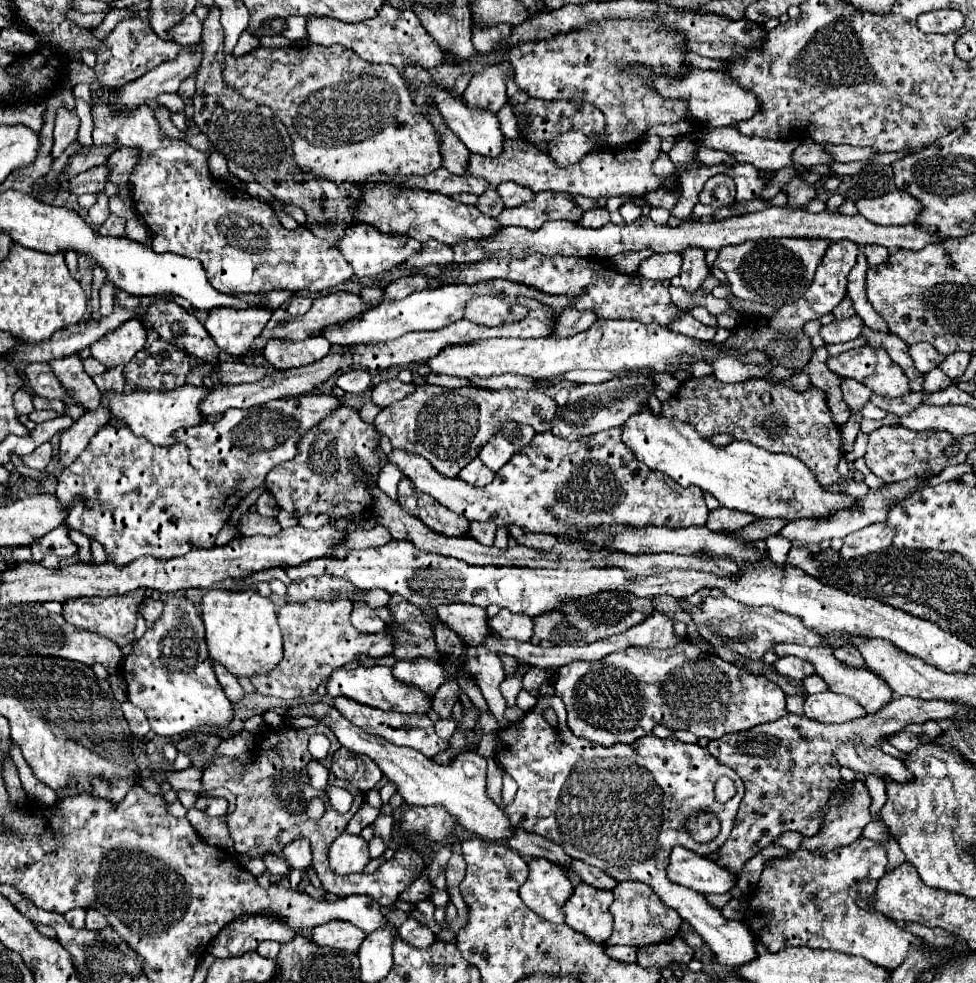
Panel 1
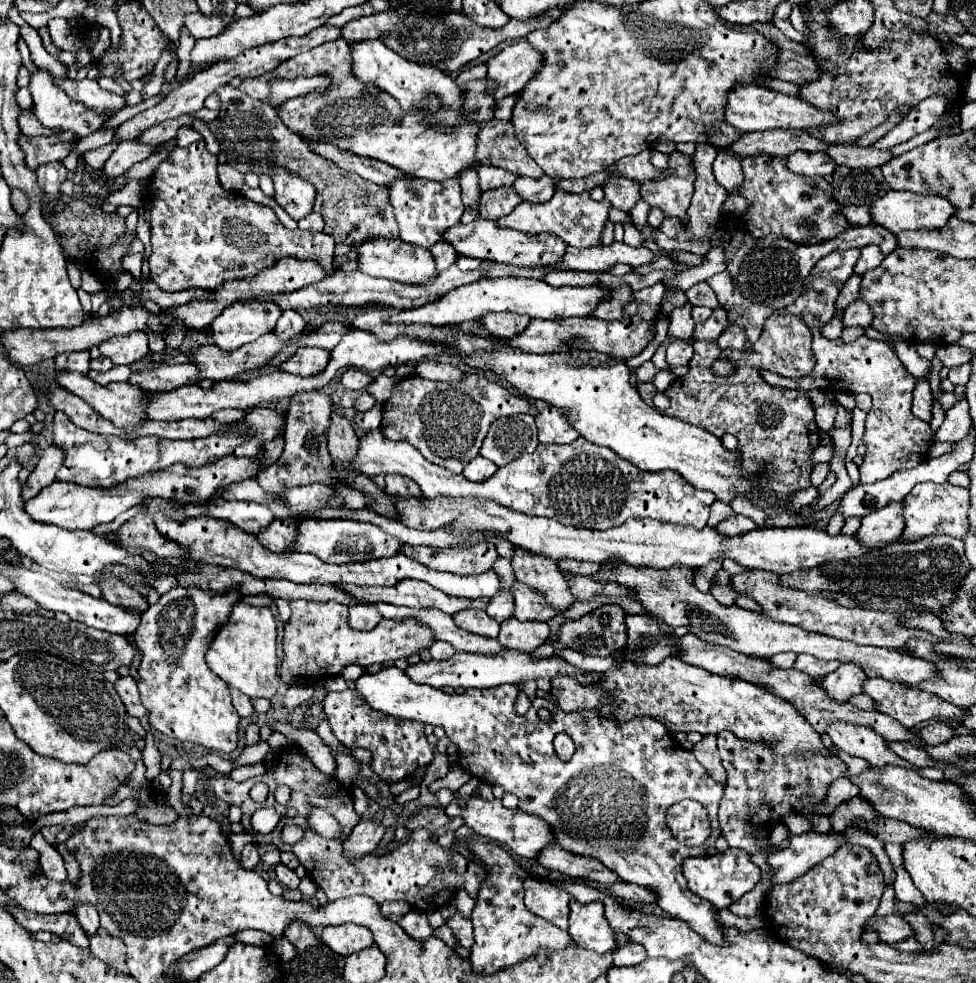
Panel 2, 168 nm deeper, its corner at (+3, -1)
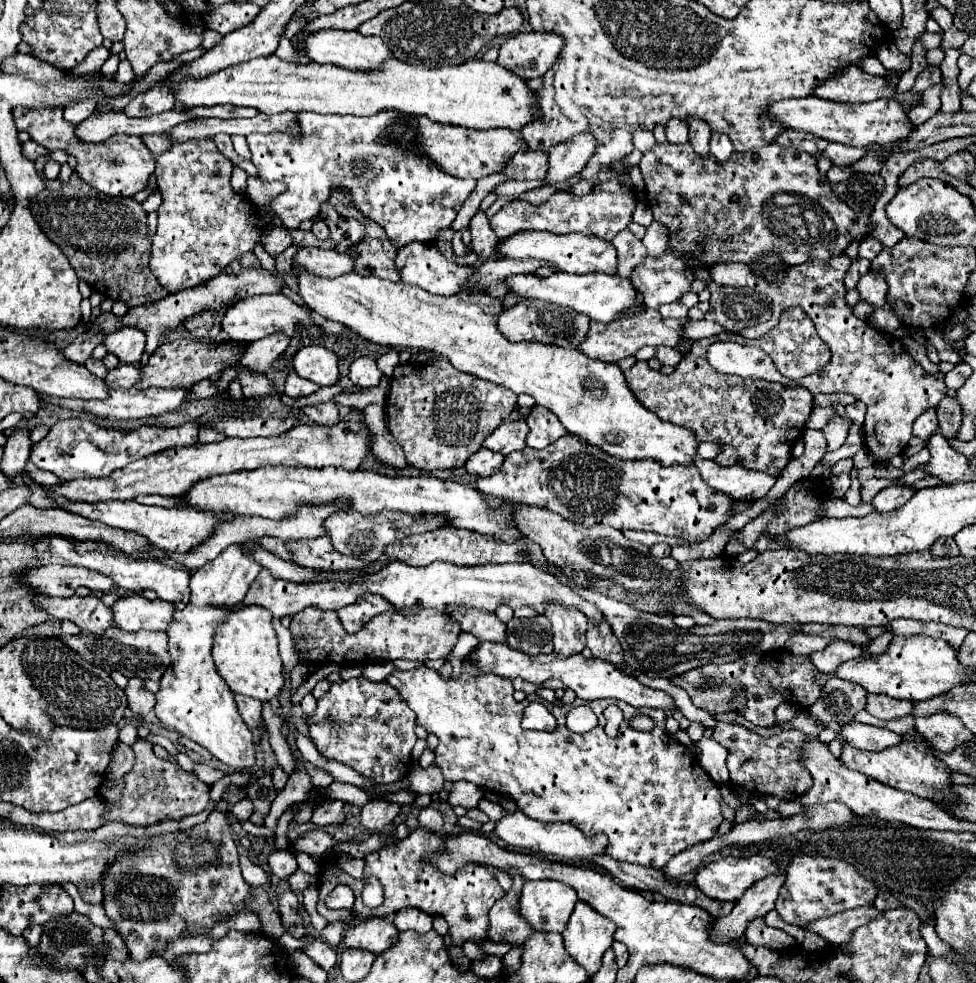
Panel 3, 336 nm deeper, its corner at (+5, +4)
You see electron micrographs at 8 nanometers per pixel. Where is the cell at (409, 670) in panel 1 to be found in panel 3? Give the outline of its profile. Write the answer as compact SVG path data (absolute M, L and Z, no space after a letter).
M482 642L472 654L470 660L474 660L478 664L478 668L482 672L494 672L498 676L504 678L522 678L526 682L534 682L534 684L542 684L550 678L558 678L564 682L566 688L574 690L578 698L582 700L598 700L598 698L618 698L630 706L636 708L660 708L664 712L674 710L674 698L662 690L654 690L644 686L638 678L624 674L622 670L618 670L614 664L598 660L598 658L584 658L582 654L578 656L570 656L570 658L562 658L556 652L552 654L542 654L542 656L526 656L524 652L514 652L508 644L486 644Z

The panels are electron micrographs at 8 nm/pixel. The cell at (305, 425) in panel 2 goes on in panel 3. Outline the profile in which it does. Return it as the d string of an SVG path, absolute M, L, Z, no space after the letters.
M294 370L288 372L288 378L286 378L286 388L284 388L284 394L290 396L290 398L300 398L300 396L308 396L312 392L318 390L318 384L298 376Z

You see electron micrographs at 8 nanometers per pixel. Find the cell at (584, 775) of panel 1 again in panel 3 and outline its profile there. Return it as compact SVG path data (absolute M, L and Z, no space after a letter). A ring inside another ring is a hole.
M468 660L462 662L462 674L458 676L458 680L456 680L456 678L442 678L436 670L422 666L422 668L406 670L406 672L396 670L396 672L388 678L388 682L394 684L394 688L400 692L400 696L404 698L404 702L416 712L416 722L418 722L418 726L426 728L430 734L434 734L434 736L438 738L438 746L434 748L434 756L436 756L434 764L442 770L444 780L448 780L448 782L468 780L468 782L476 784L476 786L482 788L482 790L488 790L488 792L494 792L494 794L508 794L508 796L516 802L516 806L518 806L528 818L532 818L532 820L540 820L540 822L570 822L570 824L574 824L576 828L580 828L586 836L596 836L596 834L604 832L604 834L610 838L610 844L608 844L608 852L606 852L606 854L608 854L610 858L614 858L614 860L624 860L624 862L632 862L632 864L640 864L640 866L648 866L648 868L664 868L664 866L668 864L668 860L670 860L672 856L680 854L682 850L712 840L712 838L716 836L716 832L718 832L718 826L720 826L722 820L724 820L722 810L720 810L720 786L714 784L712 778L710 778L704 770L702 770L702 778L696 778L696 776L694 776L694 752L692 752L688 746L680 744L674 736L668 736L668 734L666 734L666 730L664 730L666 714L664 714L662 710L656 710L656 708L630 708L630 704L622 704L622 700L594 700L593 702L587 702L580 698L576 698L574 704L568 704L568 706L558 708L558 706L554 706L554 704L542 700L538 694L528 694L528 696L526 696L526 702L520 704L520 702L516 702L516 700L512 698L514 688L512 688L512 682L510 682L510 680L504 680L502 676L492 674L492 672L480 672L480 670L476 668L476 664L472 664L472 662L468 662ZM534 700L540 700L540 702L554 714L554 718L558 720L558 724L556 724L556 728L554 728L552 732L530 732L530 730L522 730L522 728L520 728L522 710L524 710L530 702L534 702ZM610 704L616 704L620 710L624 710L622 732L618 734L618 738L610 738L610 736L606 736L606 732L604 732L604 716L602 716L602 710L604 710L606 706L610 706ZM582 705L588 705L592 708L592 712L598 716L598 726L596 726L594 730L586 732L586 734L574 734L574 732L570 732L570 730L566 728L566 714L568 714L572 708ZM636 714L650 716L650 718L654 720L654 730L642 732L642 730L632 728L632 726L630 726L630 718L634 718Z

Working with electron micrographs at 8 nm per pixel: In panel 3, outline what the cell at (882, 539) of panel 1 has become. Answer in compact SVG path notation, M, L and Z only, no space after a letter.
M890 484L884 490L876 494L872 504L876 506L876 512L892 512L894 508L906 504L914 494L914 486L910 484Z

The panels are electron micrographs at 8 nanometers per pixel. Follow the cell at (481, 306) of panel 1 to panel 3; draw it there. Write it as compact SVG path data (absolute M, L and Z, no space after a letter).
M522 300L518 306L504 310L500 314L498 330L510 342L534 342L536 340L542 344L556 344L562 348L578 350L580 342L586 338L586 334L590 330L590 318L574 312L572 308L550 304L546 300Z

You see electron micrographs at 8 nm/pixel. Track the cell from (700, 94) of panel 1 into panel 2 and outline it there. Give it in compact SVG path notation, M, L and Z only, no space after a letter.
M740 83L728 91L724 105L724 121L738 131L764 131L764 129L810 129L812 125L826 125L832 121L828 113L820 113L820 109L812 109L812 105L800 101L798 97L790 97L760 85Z

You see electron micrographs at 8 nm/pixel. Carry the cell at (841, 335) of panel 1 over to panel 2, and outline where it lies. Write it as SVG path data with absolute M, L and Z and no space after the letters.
M854 301L846 307L844 315L842 315L842 323L844 323L844 329L846 327L870 327L872 323L872 311L868 309L868 305L864 305L864 301Z

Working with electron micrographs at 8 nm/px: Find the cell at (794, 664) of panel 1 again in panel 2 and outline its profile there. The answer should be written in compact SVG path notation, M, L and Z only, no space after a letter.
M806 653L798 655L796 661L794 661L794 667L800 669L802 673L810 675L812 679L824 677L824 675L832 673L838 665L840 665L840 661L824 661L824 659L816 659L816 657L812 657L812 655L806 655Z

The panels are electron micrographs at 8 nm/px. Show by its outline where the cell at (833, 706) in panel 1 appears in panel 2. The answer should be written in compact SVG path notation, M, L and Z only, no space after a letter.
M832 721L826 727L826 735L830 735L832 743L850 755L866 759L872 767L882 767L886 763L894 763L900 767L910 767L904 759L888 749L888 743L868 725L852 725L848 721Z

